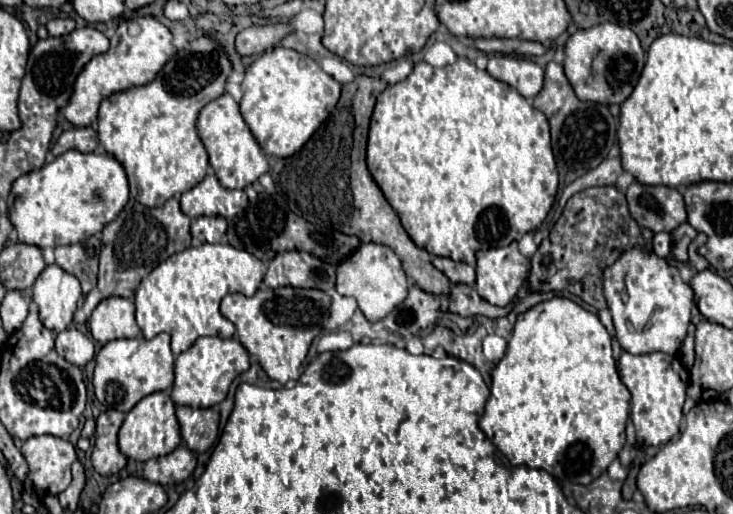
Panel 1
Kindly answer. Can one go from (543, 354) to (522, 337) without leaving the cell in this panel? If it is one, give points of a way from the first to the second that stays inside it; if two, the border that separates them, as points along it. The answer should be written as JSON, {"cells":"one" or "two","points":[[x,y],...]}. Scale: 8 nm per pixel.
{"cells":"one","points":[[538,330]]}

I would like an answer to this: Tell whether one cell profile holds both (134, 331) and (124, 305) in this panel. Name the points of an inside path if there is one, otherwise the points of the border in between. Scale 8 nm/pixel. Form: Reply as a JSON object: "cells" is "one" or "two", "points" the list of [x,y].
{"cells":"one","points":[[126,320]]}

